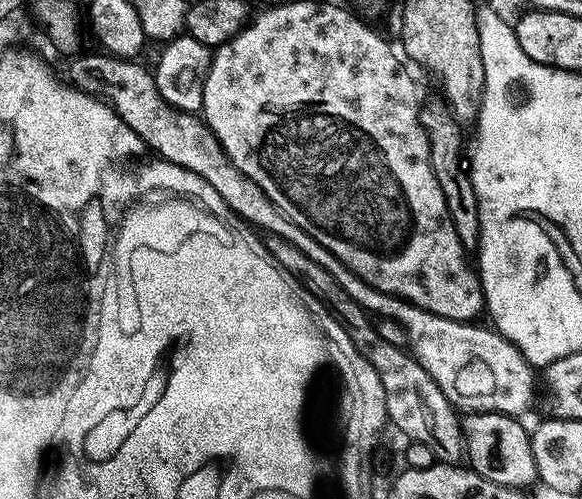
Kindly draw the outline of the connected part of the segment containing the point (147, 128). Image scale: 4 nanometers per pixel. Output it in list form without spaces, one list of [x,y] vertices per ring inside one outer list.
[[[87,52],[71,60],[74,62],[70,65],[69,82],[99,99],[105,98],[114,112],[120,115],[122,122],[132,127],[136,135],[140,135],[151,153],[200,175],[200,179],[204,179],[208,187],[213,187],[216,195],[220,195],[220,199],[224,199],[230,210],[247,225],[258,231],[267,229],[267,234],[279,237],[281,241],[292,243],[292,247],[304,251],[304,255],[308,255],[312,263],[320,263],[320,267],[324,267],[324,271],[328,271],[328,275],[332,275],[332,279],[336,279],[336,283],[340,283],[340,287],[344,287],[344,291],[348,291],[348,295],[352,295],[352,299],[356,299],[356,303],[367,314],[379,313],[379,318],[396,322],[404,331],[410,356],[418,360],[420,367],[424,367],[428,375],[432,375],[436,387],[444,391],[455,410],[465,411],[467,414],[505,413],[508,417],[522,415],[534,393],[535,370],[508,338],[493,328],[485,329],[482,323],[453,321],[432,315],[416,307],[411,301],[393,297],[390,293],[364,283],[364,279],[360,279],[360,275],[356,275],[344,262],[336,259],[336,255],[332,255],[328,247],[320,247],[320,243],[316,243],[316,239],[312,239],[308,231],[296,227],[296,223],[292,223],[292,219],[279,211],[276,203],[272,203],[272,199],[268,199],[268,195],[260,191],[260,187],[256,187],[256,183],[252,183],[252,179],[248,179],[244,171],[234,166],[201,116],[178,110],[165,102],[149,68],[146,70],[144,66],[137,65],[139,62],[134,59],[111,57],[105,52],[97,52]]]

